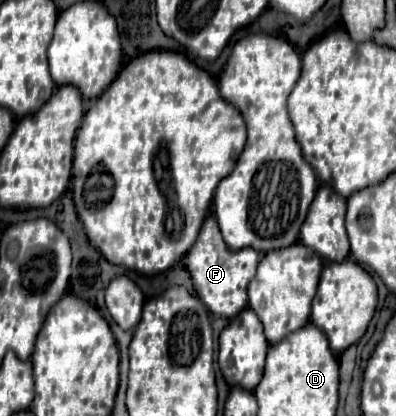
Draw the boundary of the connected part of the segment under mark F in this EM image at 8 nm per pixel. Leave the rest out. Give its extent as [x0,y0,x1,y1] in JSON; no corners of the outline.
[184,216,260,318]

